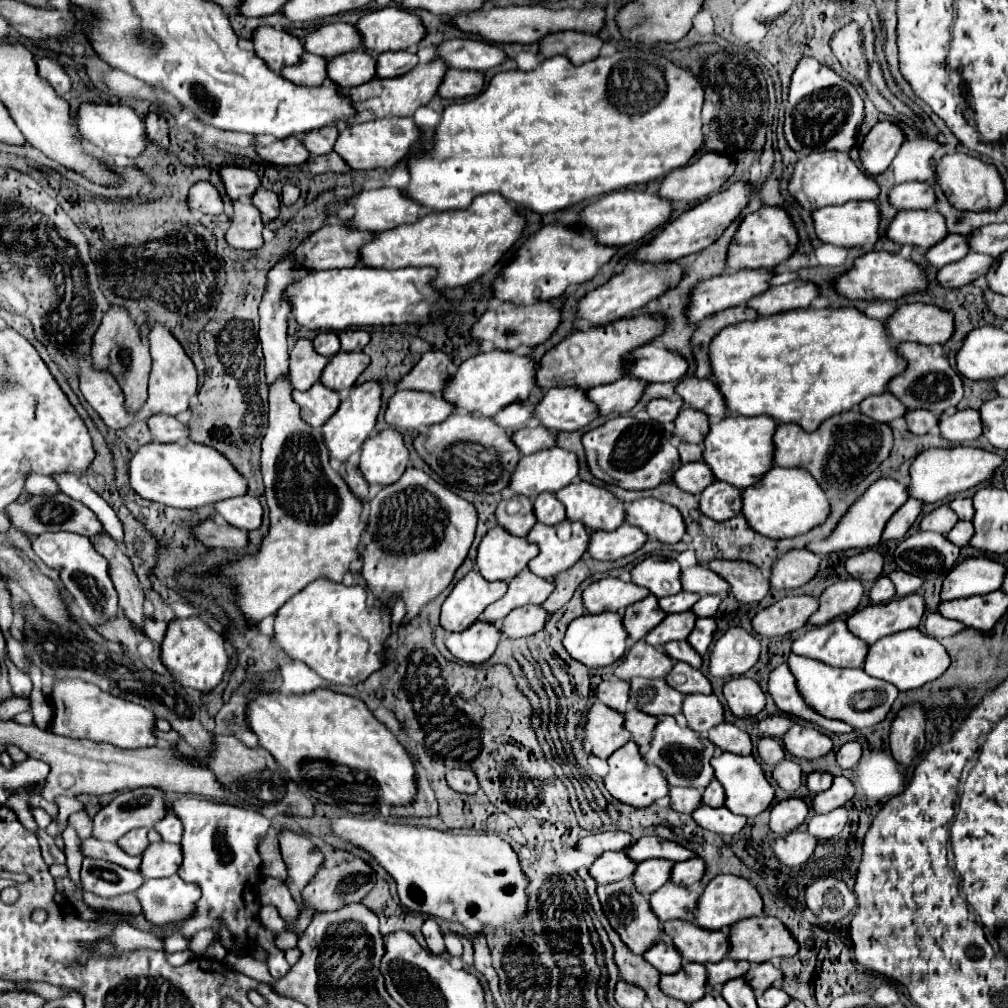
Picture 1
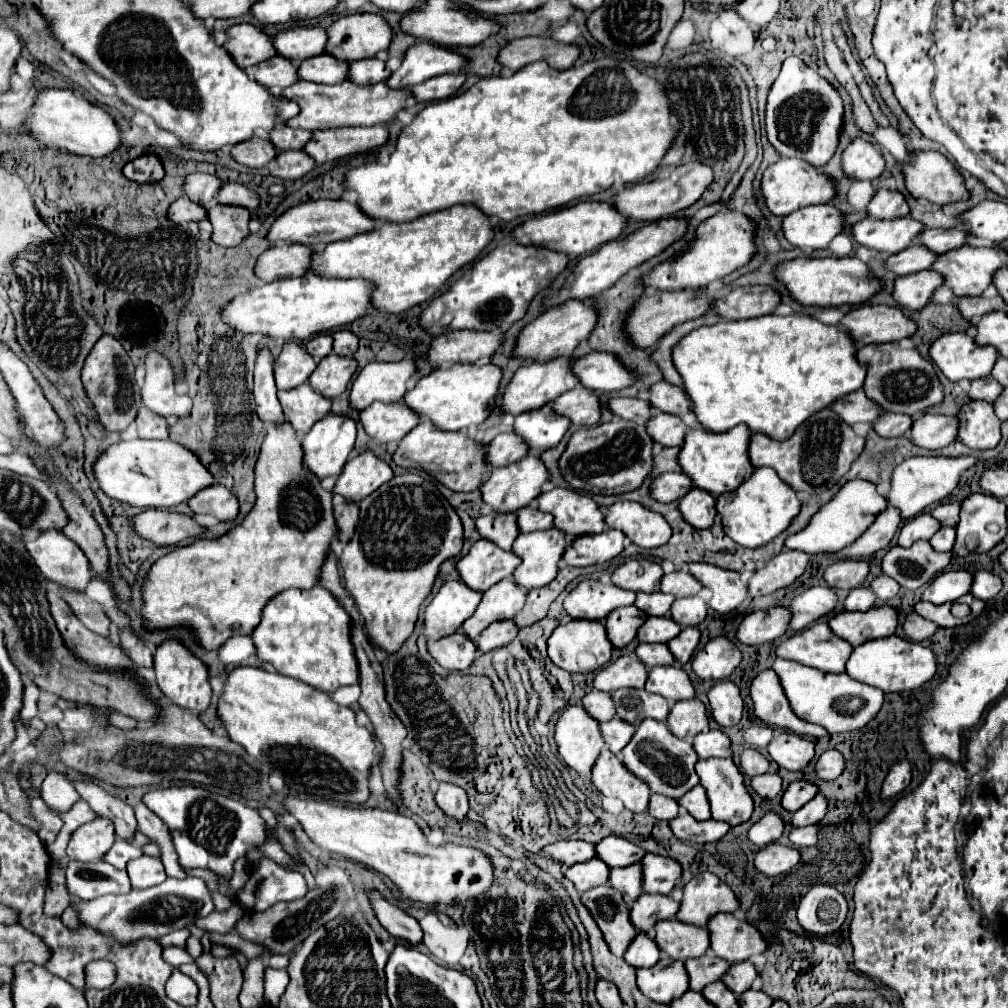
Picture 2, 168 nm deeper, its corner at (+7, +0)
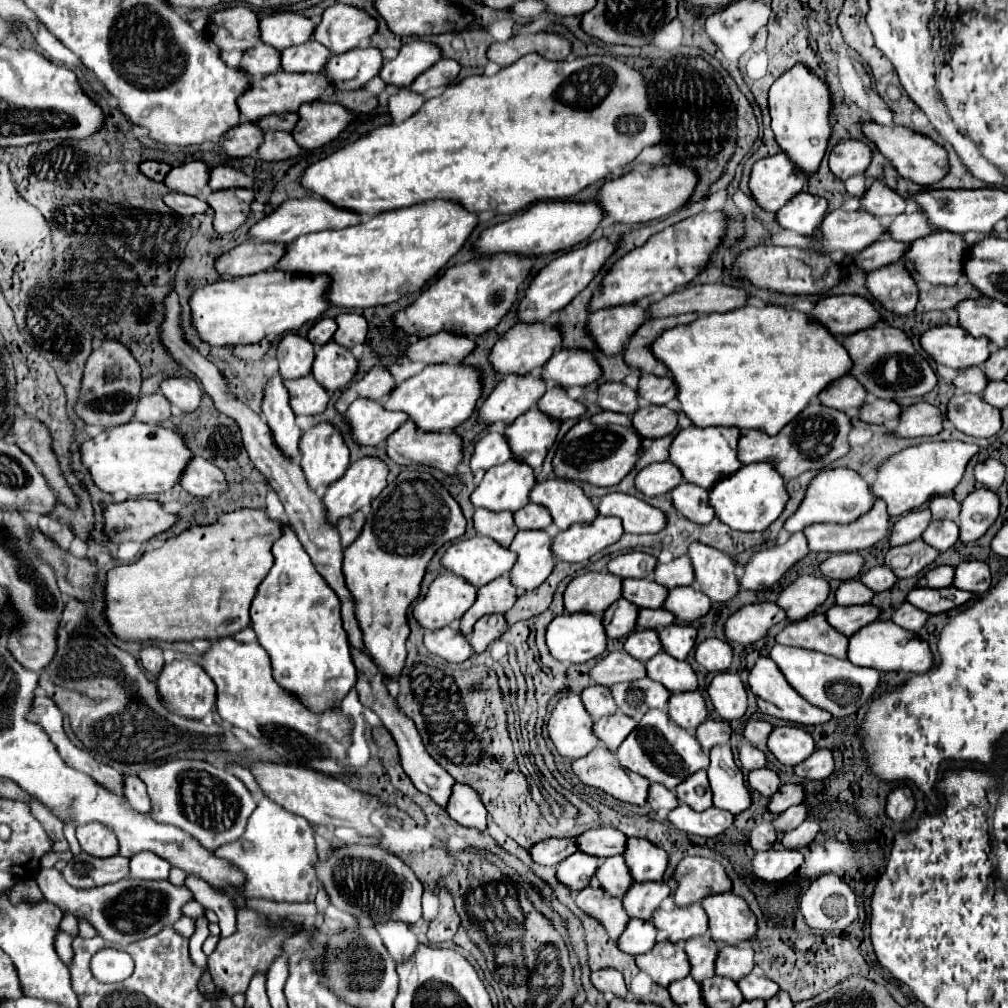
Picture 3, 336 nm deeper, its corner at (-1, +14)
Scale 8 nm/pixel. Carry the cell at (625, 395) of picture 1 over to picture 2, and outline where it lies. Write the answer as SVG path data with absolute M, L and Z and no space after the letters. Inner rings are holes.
M577 386L561 394L553 402L553 410L557 410L563 416L569 416L571 422L579 426L593 426L601 420L599 394L583 386Z

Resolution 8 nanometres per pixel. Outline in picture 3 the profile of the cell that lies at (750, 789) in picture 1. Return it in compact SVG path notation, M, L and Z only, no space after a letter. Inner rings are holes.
M717 746L711 750L711 764L707 768L713 806L739 814L751 806L751 792L743 784L743 774L737 768L731 746Z

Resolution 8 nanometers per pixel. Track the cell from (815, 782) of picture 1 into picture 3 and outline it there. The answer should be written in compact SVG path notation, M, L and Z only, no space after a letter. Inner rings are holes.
M785 784L785 786L779 786L777 794L771 796L769 804L767 804L767 810L773 812L773 814L781 814L785 812L787 808L795 806L795 804L801 804L805 798L805 792L801 786L793 786L793 784Z

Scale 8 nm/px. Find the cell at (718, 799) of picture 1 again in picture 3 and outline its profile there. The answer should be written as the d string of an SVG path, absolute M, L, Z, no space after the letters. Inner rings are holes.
M701 770L697 774L691 774L685 782L681 782L677 786L677 798L679 798L679 802L687 804L695 812L703 812L703 810L711 808L713 804L711 804L711 790L709 790L709 782L707 782L707 772Z

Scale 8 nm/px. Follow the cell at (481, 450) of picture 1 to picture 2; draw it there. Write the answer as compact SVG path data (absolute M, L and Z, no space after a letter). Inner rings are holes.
M427 420L417 424L403 440L401 440L396 452L393 454L393 461L405 469L420 470L431 474L435 480L439 480L449 490L457 492L473 492L479 490L487 470L487 446L479 440L471 438L465 432L439 432L429 424Z

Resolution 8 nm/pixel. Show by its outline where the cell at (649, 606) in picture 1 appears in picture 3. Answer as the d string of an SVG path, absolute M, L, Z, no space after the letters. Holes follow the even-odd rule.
M619 598L603 614L603 626L607 638L623 638L633 632L637 620L637 608L631 602Z

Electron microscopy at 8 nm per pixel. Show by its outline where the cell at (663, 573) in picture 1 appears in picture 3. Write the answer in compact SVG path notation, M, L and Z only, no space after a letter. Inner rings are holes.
M627 552L619 554L607 564L607 570L621 578L645 578L653 572L657 560L645 552Z

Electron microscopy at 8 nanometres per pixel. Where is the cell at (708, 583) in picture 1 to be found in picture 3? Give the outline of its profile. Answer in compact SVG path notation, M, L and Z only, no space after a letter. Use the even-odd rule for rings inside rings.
M687 556L675 558L669 564L657 564L653 570L653 580L667 590L677 586L691 586L693 584L693 566Z

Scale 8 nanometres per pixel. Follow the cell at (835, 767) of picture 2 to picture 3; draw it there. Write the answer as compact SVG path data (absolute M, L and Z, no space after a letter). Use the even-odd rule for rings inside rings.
M815 750L807 760L803 760L801 764L797 764L793 770L799 778L807 778L807 780L823 780L833 772L833 754L831 750Z

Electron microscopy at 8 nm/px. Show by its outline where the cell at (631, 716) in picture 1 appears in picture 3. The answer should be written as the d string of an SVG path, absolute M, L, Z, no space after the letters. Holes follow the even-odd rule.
M621 712L605 716L593 724L593 734L611 750L615 752L619 744L635 730L637 722Z

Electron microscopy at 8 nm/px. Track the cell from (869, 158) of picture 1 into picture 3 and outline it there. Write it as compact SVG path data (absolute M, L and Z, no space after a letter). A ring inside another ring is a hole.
M845 140L831 148L829 168L839 180L861 174L871 164L871 150L861 140Z

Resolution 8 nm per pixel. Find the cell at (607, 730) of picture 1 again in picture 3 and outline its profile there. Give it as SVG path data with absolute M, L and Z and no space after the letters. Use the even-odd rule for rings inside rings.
M569 694L561 698L547 722L549 738L563 758L577 760L587 756L599 742L591 732L593 720L585 712L581 696Z

